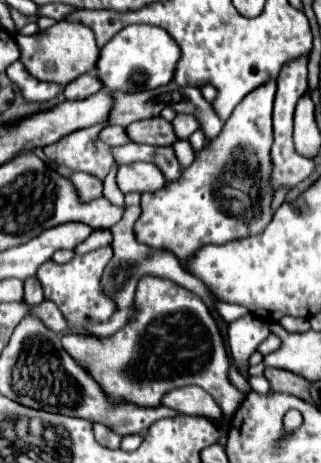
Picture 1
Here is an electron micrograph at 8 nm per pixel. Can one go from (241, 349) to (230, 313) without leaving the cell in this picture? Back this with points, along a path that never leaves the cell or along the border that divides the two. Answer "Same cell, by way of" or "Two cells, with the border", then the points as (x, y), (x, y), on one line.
Two cells, with the border (229, 324), (232, 323), (232, 321), (236, 321), (236, 319), (244, 317), (244, 315), (247, 315), (249, 312)

